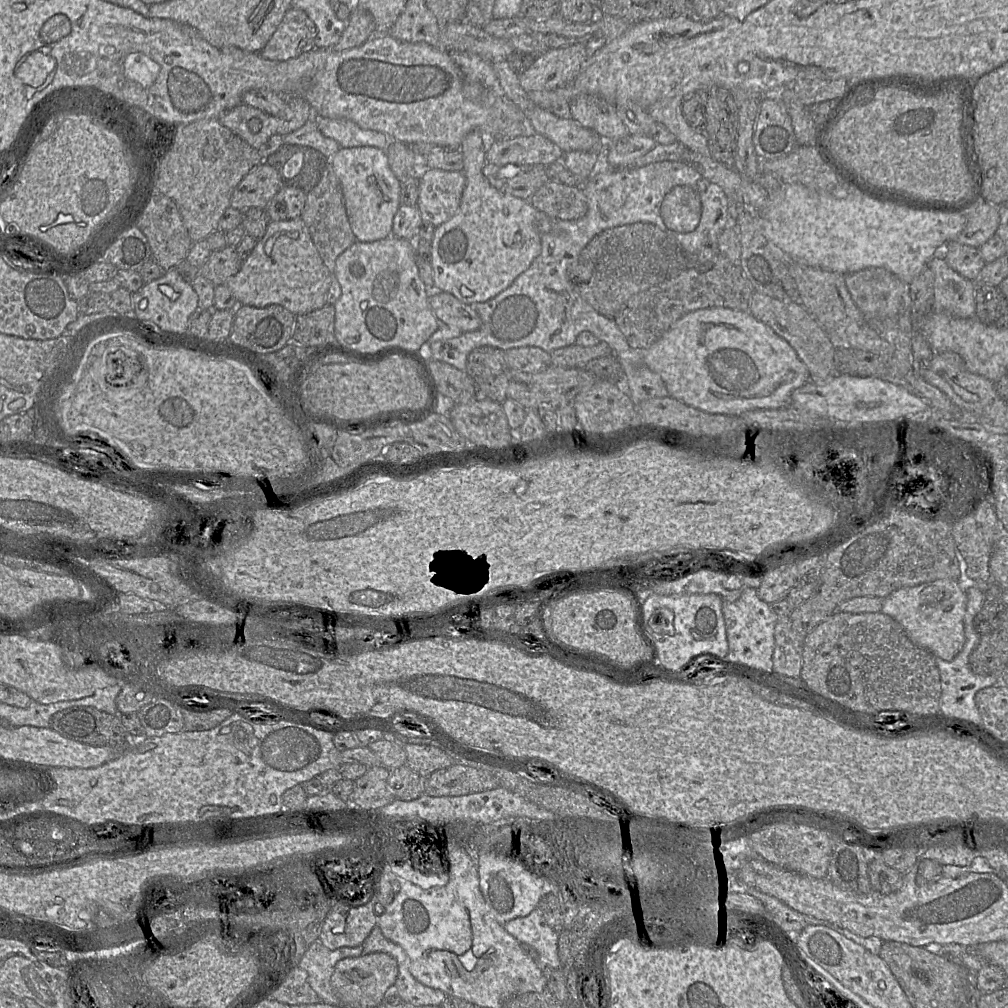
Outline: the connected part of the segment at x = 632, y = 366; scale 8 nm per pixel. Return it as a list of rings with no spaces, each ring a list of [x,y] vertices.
[[[661,161],[643,167],[623,169],[599,167],[580,187],[587,198],[587,213],[576,220],[553,220],[552,229],[541,237],[541,253],[530,267],[494,298],[483,303],[470,304],[481,318],[480,328],[471,332],[463,332],[455,338],[432,343],[429,360],[442,361],[458,370],[465,371],[468,355],[481,346],[491,346],[503,351],[533,346],[551,353],[555,349],[575,344],[577,336],[583,331],[588,331],[600,342],[606,342],[611,347],[612,355],[622,367],[622,386],[634,405],[647,399],[669,396],[662,378],[644,363],[643,351],[645,350],[632,348],[614,319],[598,313],[573,289],[567,276],[567,269],[596,235],[610,228],[636,222],[654,224],[675,239],[686,255],[690,256],[690,265],[705,263],[719,253],[719,235],[730,225],[729,199],[719,185],[704,178],[684,161]]]

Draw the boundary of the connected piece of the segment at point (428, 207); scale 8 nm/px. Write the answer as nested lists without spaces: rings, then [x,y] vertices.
[[[428,168],[420,179],[417,208],[423,222],[438,227],[459,210],[466,178],[460,171]]]

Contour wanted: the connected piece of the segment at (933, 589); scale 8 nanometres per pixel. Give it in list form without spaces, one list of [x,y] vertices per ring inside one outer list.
[[[939,579],[893,591],[884,598],[881,612],[896,620],[916,646],[926,649],[935,657],[951,661],[963,649],[966,641],[966,606],[967,595],[959,582]]]

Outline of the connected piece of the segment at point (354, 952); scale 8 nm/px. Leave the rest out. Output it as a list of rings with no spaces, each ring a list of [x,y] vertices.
[[[314,941],[301,957],[297,966],[308,974],[308,983],[318,994],[321,1003],[343,1006],[330,984],[336,963],[347,957],[362,955],[362,944],[357,947],[340,947],[330,950],[320,941]]]

